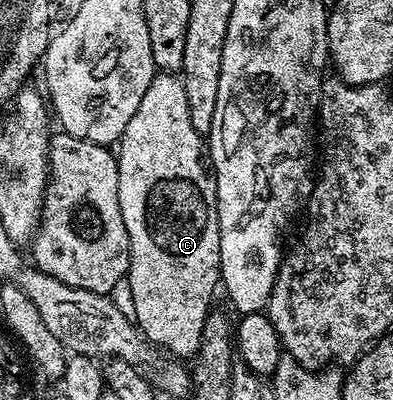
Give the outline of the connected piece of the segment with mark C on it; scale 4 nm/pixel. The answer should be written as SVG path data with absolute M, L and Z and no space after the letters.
M155 74L140 101L140 109L136 109L132 121L128 121L128 129L124 129L116 144L116 158L120 213L130 238L128 278L135 306L133 320L155 348L163 347L166 350L163 352L174 357L193 357L198 354L200 333L212 310L210 298L220 287L220 221L208 147L188 117L188 93L184 93L177 74Z

